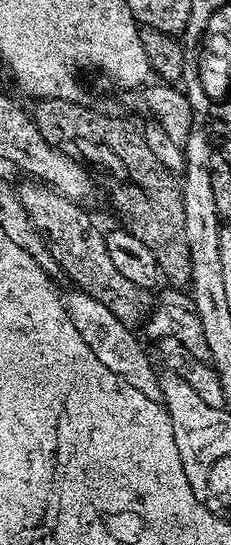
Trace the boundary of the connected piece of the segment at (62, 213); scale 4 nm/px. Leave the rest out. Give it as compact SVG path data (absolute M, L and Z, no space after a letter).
M25 180L22 186L16 187L16 191L31 224L39 232L55 264L59 264L62 275L66 279L69 277L73 281L70 283L91 296L91 300L99 300L99 304L104 304L113 315L119 316L125 326L137 328L140 322L142 325L154 309L154 295L139 288L139 284L131 284L131 280L117 271L111 255L107 253L105 234L93 223L92 216L84 210L86 207L64 198L53 187L36 180Z

